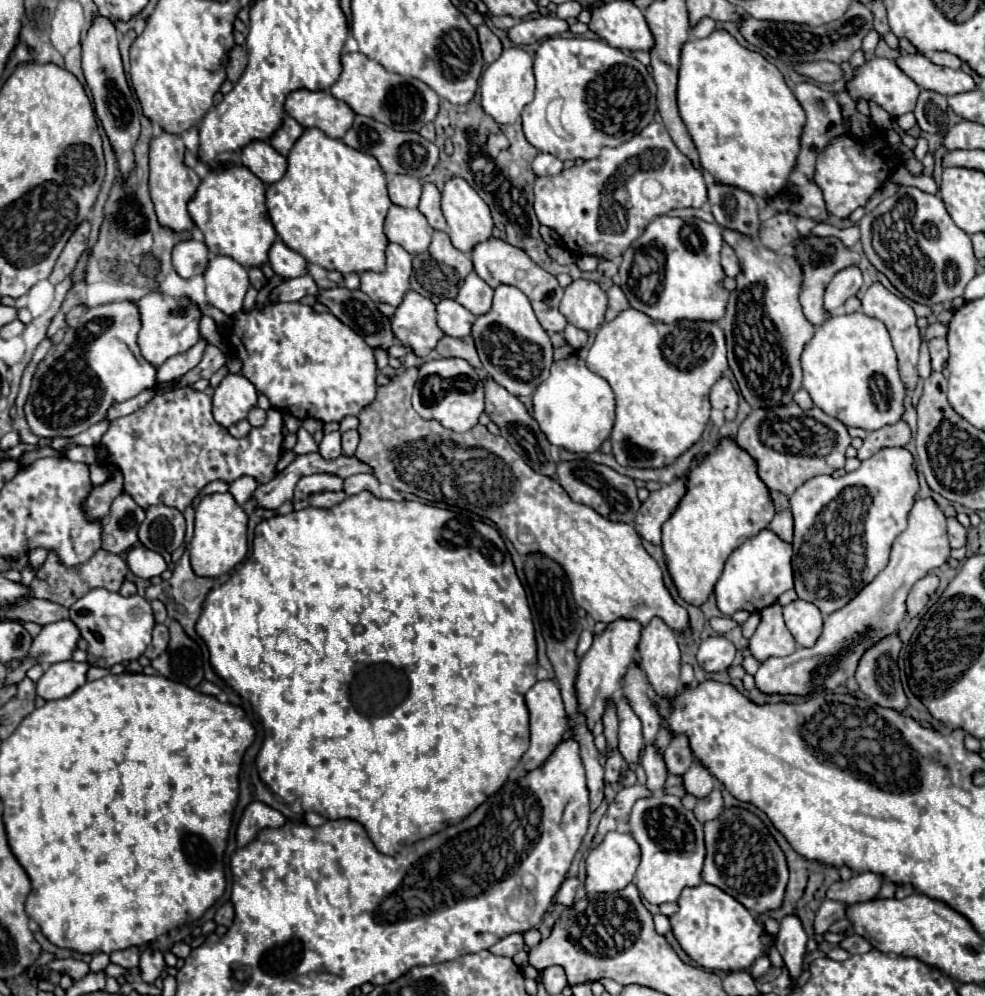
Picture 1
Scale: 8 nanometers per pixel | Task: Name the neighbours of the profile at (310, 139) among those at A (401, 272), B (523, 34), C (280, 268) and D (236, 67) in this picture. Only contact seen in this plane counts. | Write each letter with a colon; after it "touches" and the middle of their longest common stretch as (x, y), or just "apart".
A: touches (385, 263)
B: apart
C: touches (292, 249)
D: apart

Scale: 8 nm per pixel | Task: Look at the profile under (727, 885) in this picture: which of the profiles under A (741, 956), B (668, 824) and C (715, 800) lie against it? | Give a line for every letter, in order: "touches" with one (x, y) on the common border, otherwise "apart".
A: touches (731, 896)
B: touches (705, 852)
C: touches (714, 817)

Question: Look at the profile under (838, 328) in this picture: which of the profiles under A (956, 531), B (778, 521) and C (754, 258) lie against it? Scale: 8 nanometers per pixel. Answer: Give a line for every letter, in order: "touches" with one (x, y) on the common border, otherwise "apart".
A: apart
B: apart
C: touches (800, 357)

